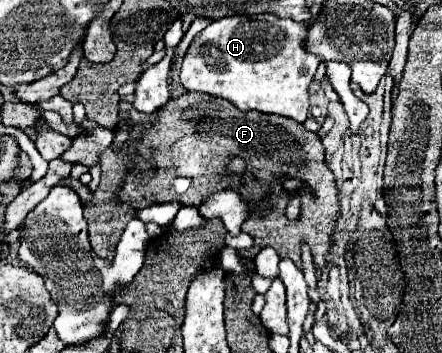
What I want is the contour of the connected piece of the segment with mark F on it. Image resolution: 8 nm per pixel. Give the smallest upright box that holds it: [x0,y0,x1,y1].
[119,93,339,269]

